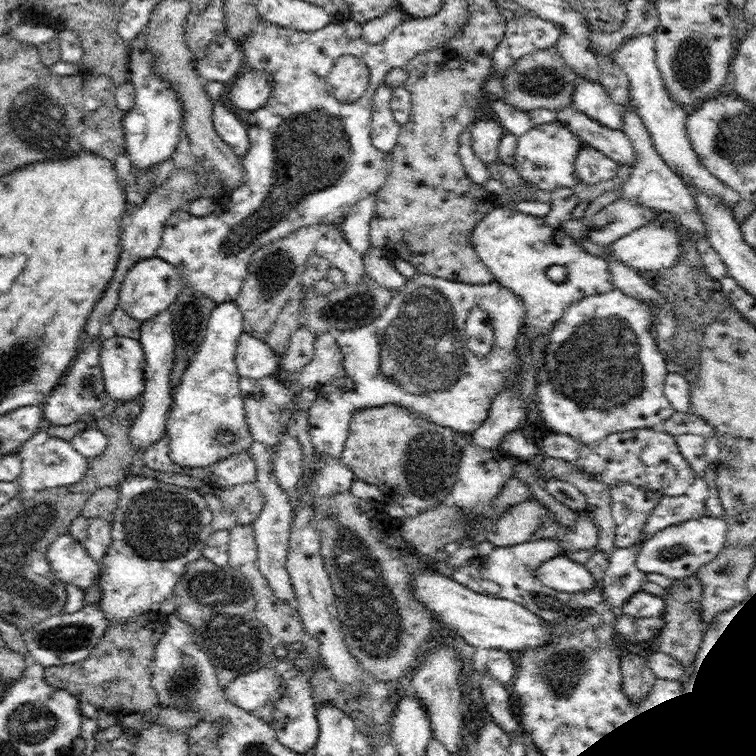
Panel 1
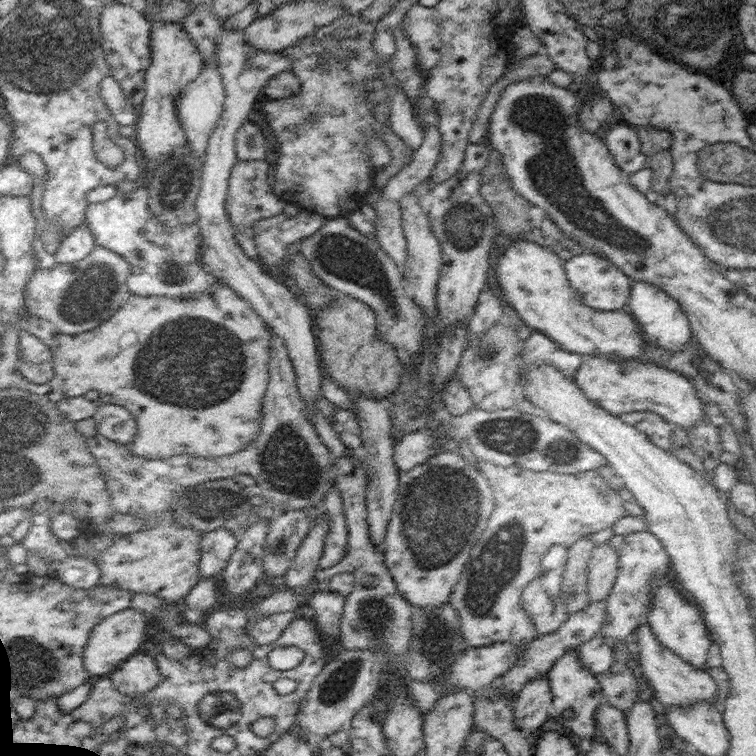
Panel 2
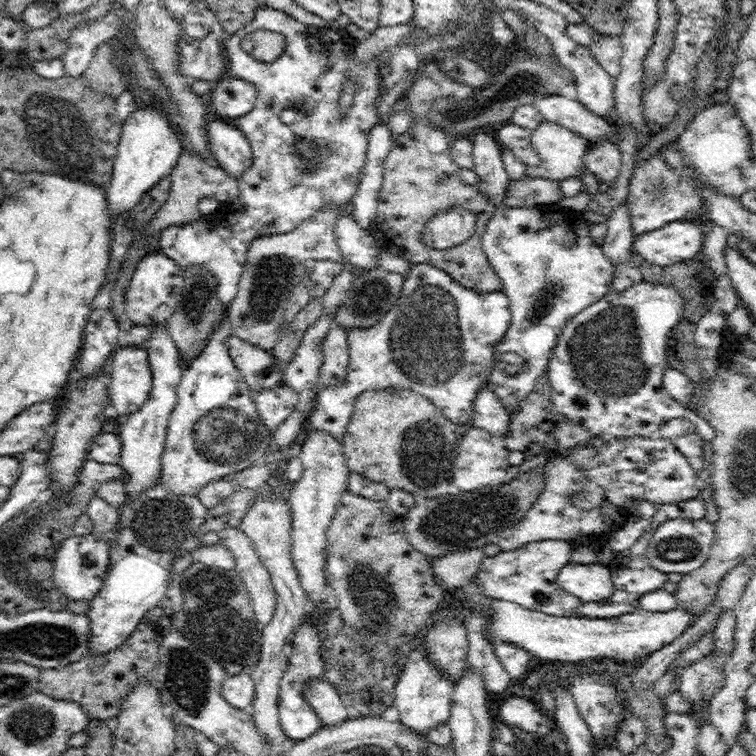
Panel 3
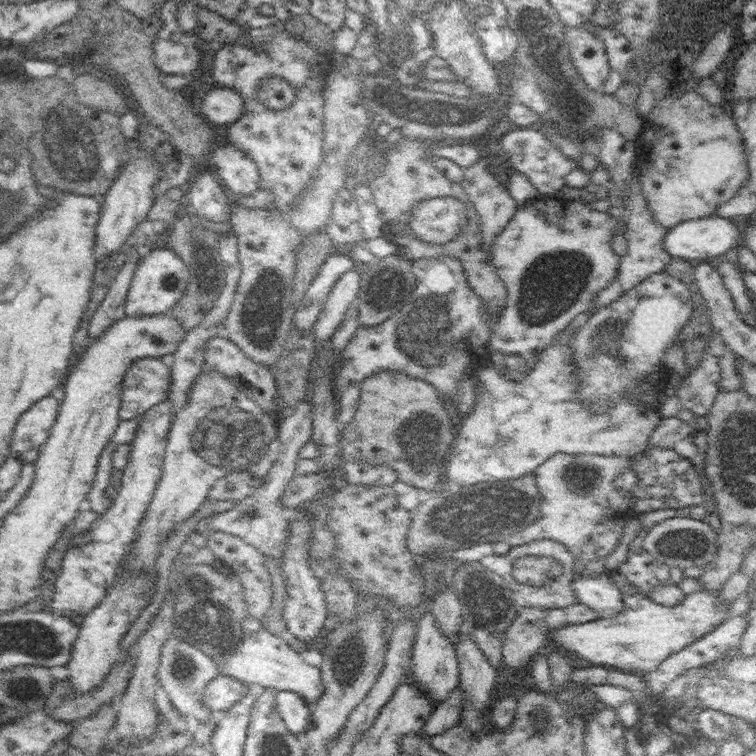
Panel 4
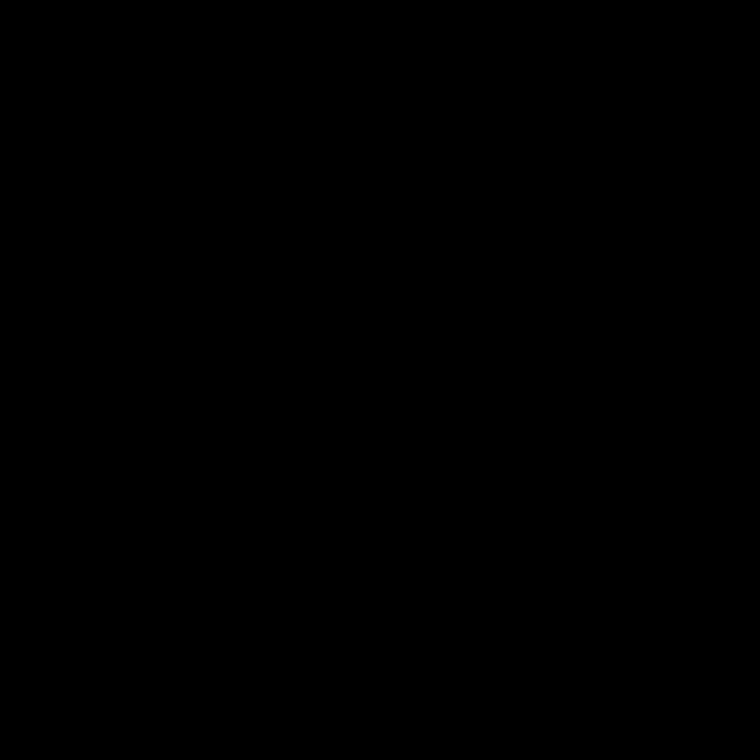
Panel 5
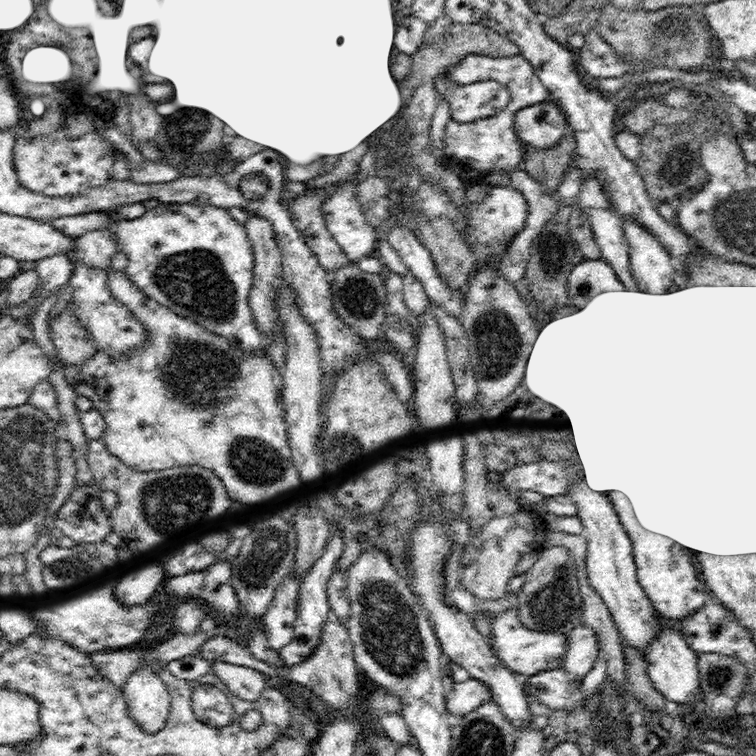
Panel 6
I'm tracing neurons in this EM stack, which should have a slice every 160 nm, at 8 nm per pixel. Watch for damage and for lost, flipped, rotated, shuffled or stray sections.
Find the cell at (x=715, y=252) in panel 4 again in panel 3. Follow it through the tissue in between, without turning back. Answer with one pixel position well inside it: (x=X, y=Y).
(x=679, y=241)

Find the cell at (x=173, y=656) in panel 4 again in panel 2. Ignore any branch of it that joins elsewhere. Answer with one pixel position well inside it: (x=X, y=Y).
(x=641, y=557)

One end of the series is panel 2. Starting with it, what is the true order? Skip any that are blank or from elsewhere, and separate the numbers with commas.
2, 6, 4, 3, 1

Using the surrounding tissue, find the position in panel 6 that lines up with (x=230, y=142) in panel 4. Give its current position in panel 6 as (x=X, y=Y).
(x=528, y=151)

